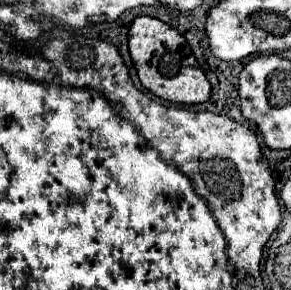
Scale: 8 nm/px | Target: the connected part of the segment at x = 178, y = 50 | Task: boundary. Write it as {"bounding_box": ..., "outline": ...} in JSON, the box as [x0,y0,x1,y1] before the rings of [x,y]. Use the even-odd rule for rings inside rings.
{"bounding_box":[129,16,211,104],"outline":[[[139,16],[129,28],[129,52],[141,84],[155,96],[175,104],[201,104],[211,96],[211,84],[199,68],[185,38],[165,22]]]}

